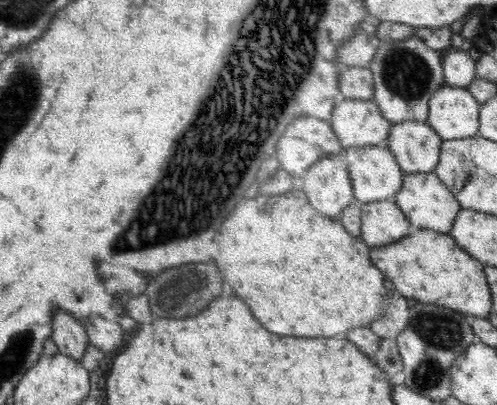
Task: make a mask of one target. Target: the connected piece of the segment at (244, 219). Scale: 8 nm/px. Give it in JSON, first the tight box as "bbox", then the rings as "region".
{"bbox":[214,189,385,338],"region":[[[292,189],[285,192],[282,196],[242,196],[240,204],[236,204],[236,208],[224,218],[224,224],[220,224],[220,232],[216,232],[216,242],[218,242],[218,252],[214,256],[214,262],[218,266],[218,270],[222,272],[224,278],[224,288],[232,288],[252,310],[252,314],[260,320],[260,324],[264,324],[264,328],[268,328],[274,334],[282,334],[282,336],[306,336],[306,338],[322,337],[336,337],[346,336],[348,330],[352,328],[370,327],[371,322],[376,318],[378,306],[381,306],[382,294],[385,294],[383,273],[370,262],[370,247],[358,240],[360,237],[354,237],[348,229],[340,223],[337,219],[331,219],[322,216],[316,209],[314,209],[307,196],[302,190]]]}

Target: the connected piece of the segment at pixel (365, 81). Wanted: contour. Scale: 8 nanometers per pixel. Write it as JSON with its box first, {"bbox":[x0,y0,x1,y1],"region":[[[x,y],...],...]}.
{"bbox":[339,67,373,100],"region":[[[369,67],[342,69],[339,76],[339,92],[341,98],[373,100],[373,74]]]}

